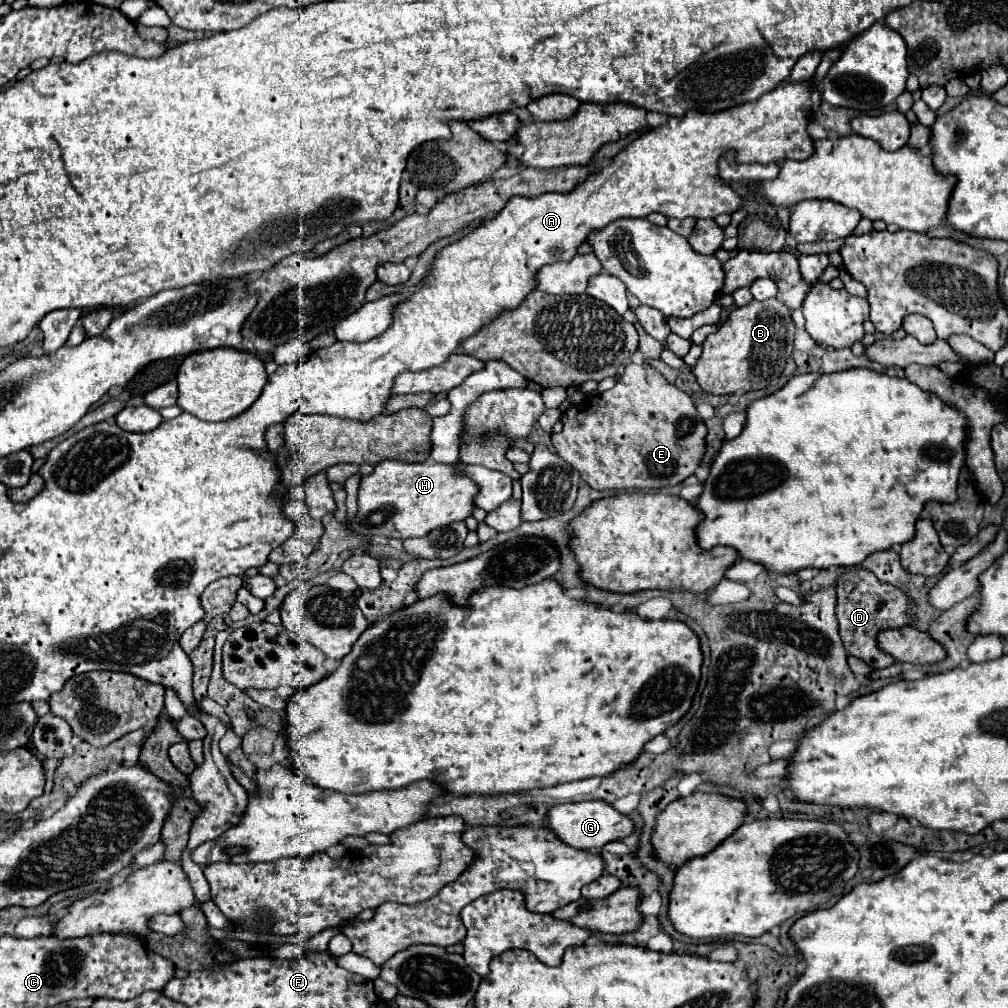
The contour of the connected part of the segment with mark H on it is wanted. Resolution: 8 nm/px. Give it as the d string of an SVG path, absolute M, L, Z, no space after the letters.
M383 461L373 467L371 475L361 477L359 511L351 523L351 531L365 537L423 537L437 527L471 517L477 509L475 493L479 493L479 487L457 465Z

